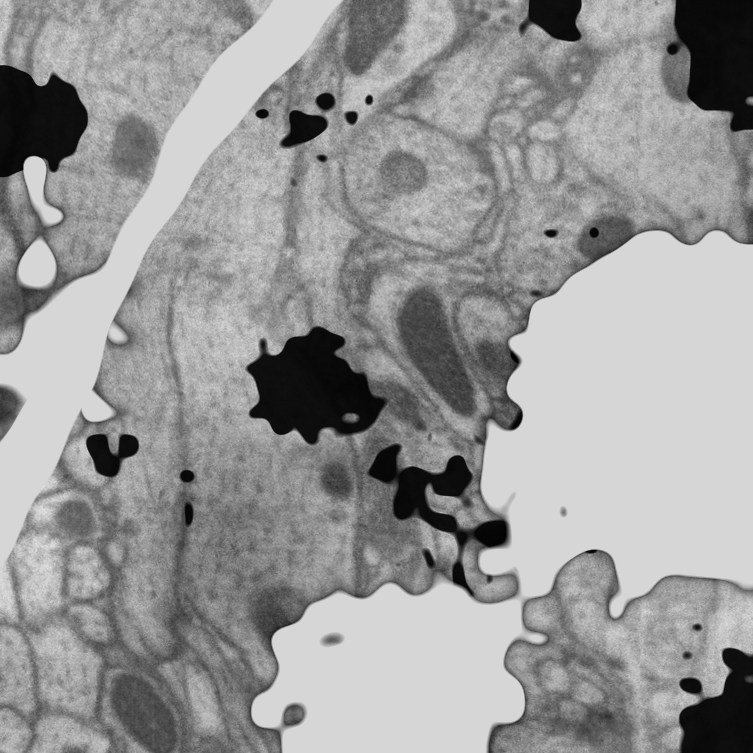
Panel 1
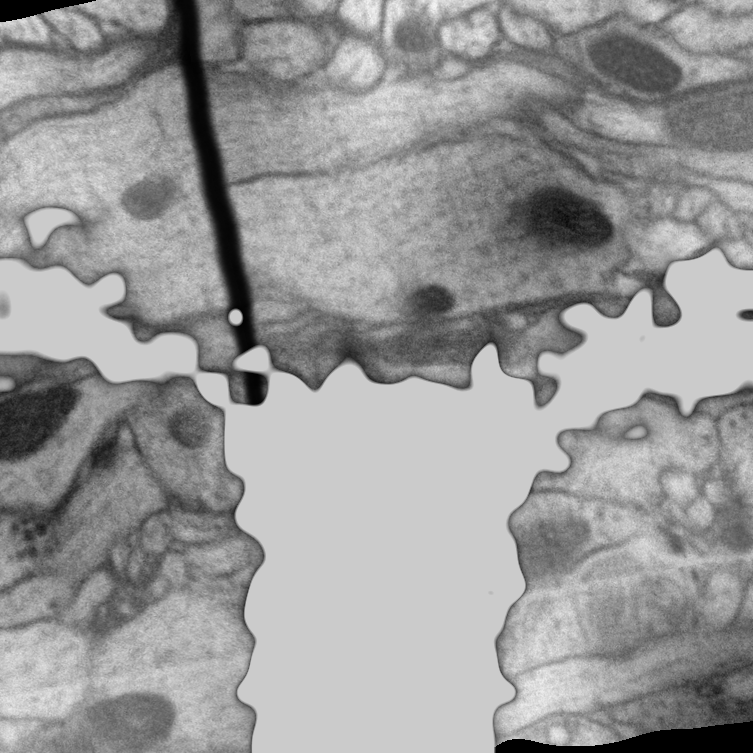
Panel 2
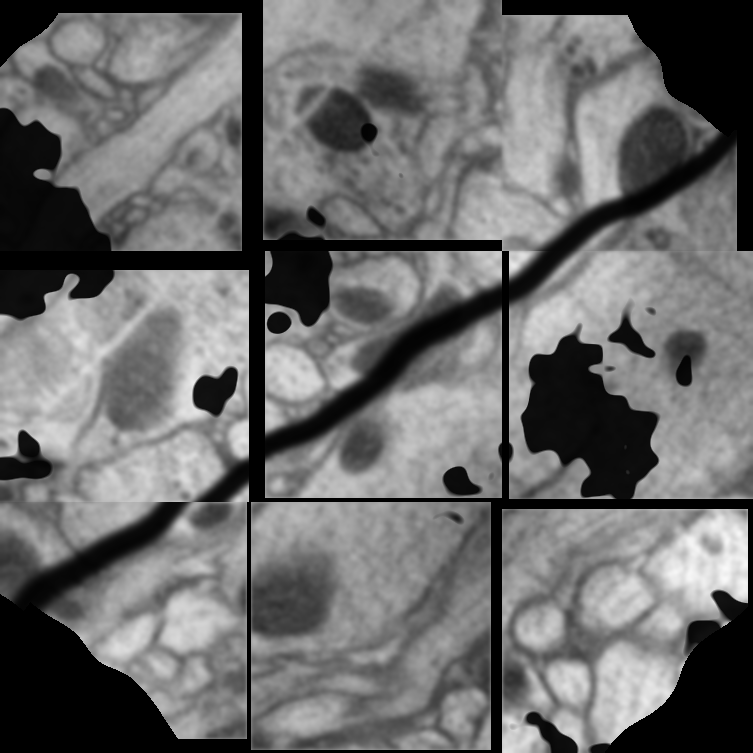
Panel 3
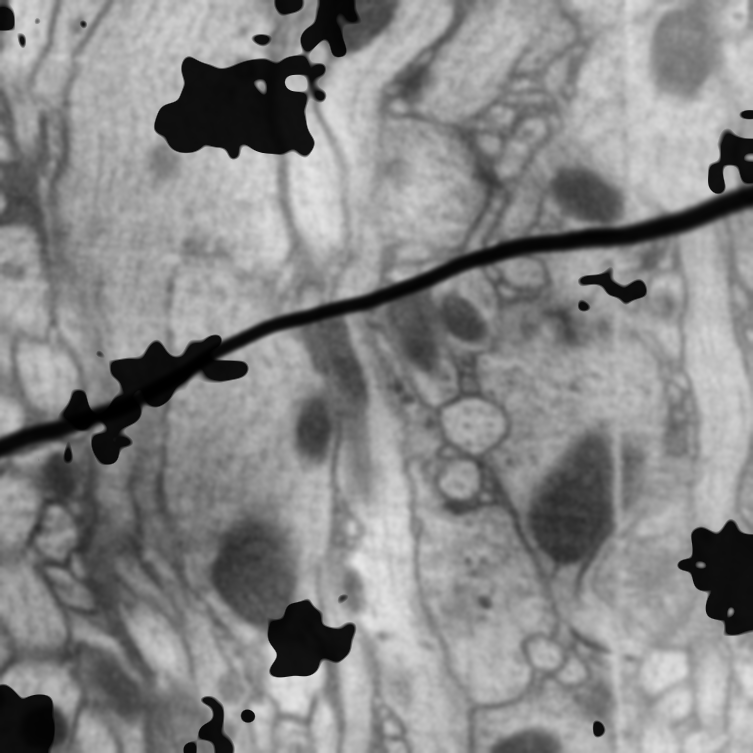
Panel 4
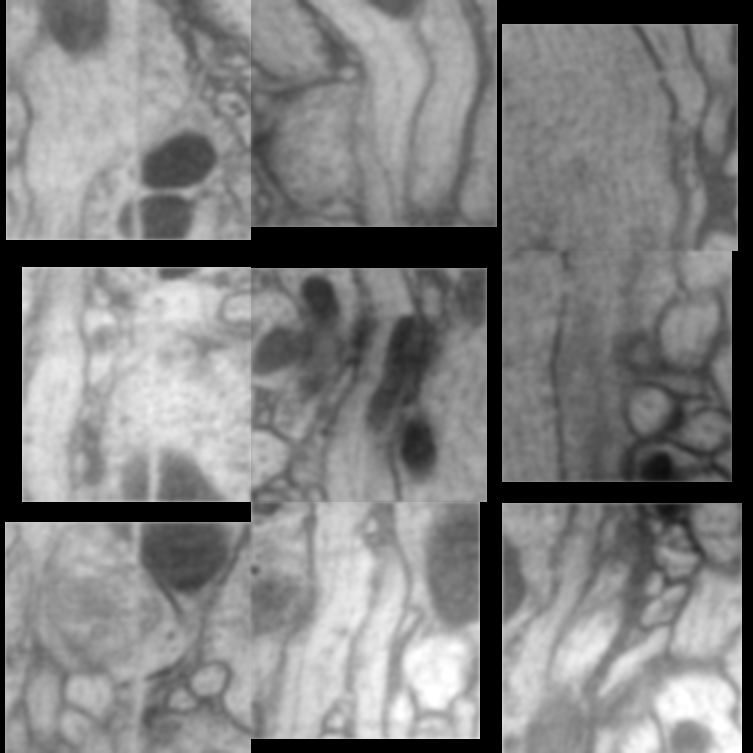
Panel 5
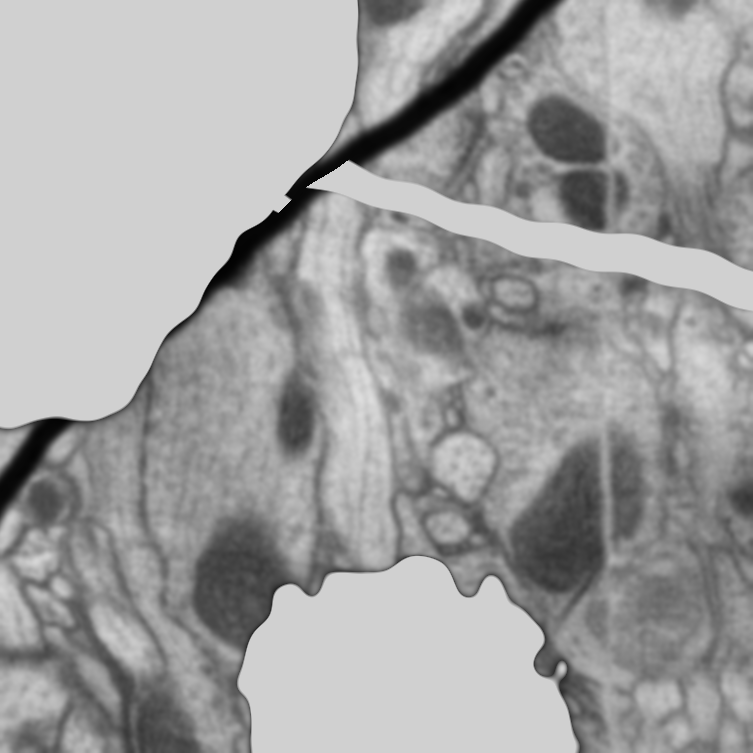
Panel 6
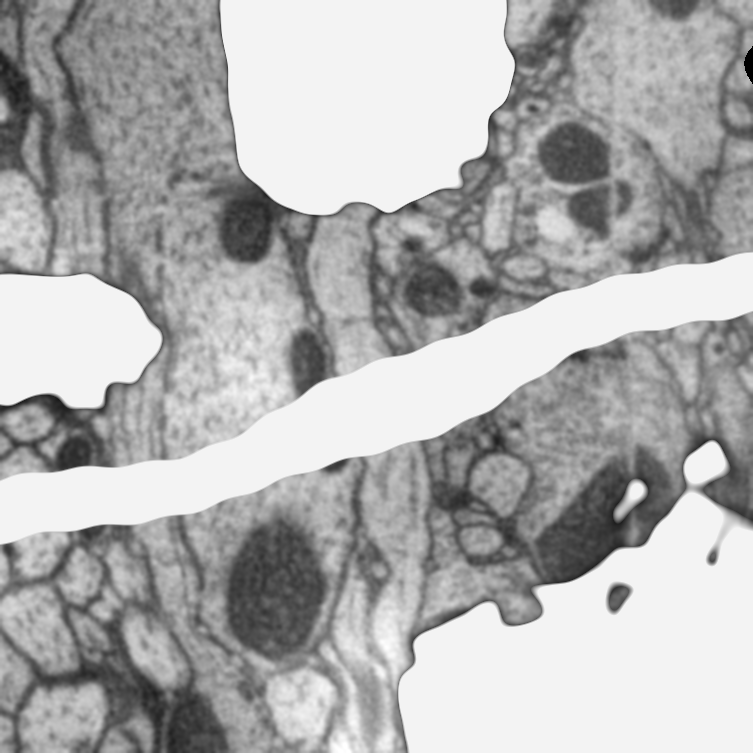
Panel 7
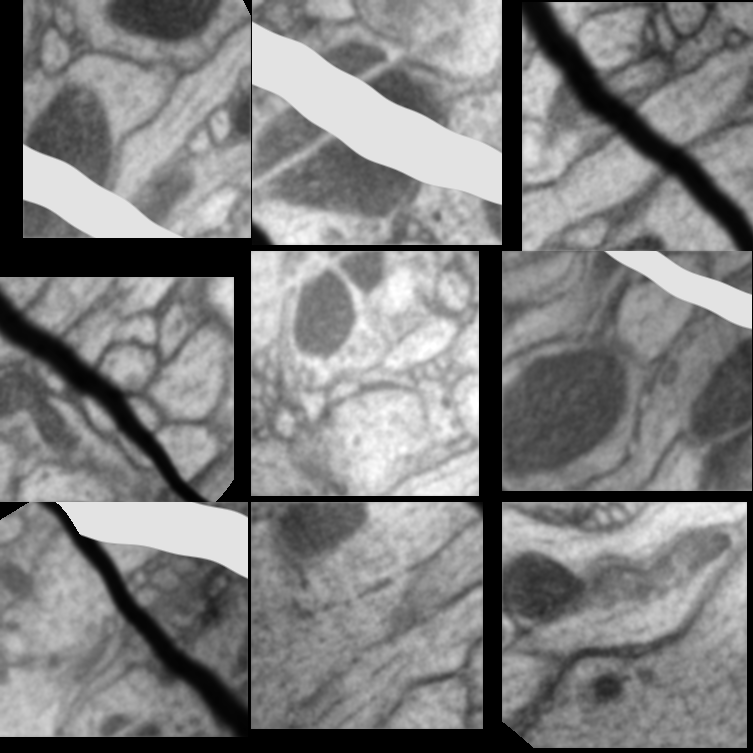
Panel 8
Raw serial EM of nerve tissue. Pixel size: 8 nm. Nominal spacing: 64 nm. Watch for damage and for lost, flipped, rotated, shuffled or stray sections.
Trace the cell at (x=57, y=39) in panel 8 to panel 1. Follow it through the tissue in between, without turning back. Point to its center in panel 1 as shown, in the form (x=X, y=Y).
(x=554, y=677)

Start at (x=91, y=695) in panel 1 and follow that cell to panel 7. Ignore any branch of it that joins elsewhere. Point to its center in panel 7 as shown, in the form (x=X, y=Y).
(x=33, y=617)

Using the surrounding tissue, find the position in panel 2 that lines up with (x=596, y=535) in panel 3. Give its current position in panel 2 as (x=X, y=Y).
(x=252, y=110)

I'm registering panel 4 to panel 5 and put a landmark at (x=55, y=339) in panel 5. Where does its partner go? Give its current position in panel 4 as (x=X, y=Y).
(x=713, y=304)

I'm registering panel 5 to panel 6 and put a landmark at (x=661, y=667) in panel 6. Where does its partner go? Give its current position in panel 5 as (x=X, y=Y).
(x=85, y=658)

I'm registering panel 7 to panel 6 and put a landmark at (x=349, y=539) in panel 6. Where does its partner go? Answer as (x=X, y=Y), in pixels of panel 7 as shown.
(x=381, y=550)

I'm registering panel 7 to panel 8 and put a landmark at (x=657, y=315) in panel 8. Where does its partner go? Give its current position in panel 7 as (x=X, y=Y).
(x=298, y=703)

